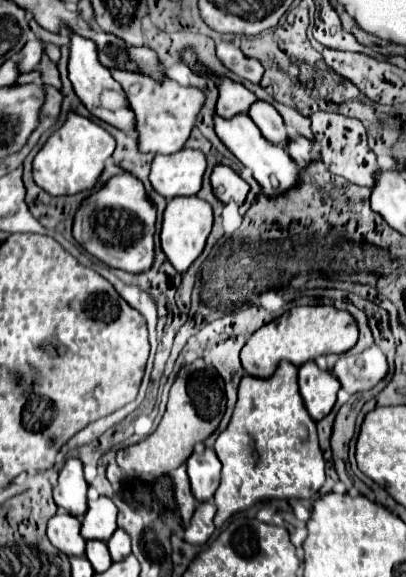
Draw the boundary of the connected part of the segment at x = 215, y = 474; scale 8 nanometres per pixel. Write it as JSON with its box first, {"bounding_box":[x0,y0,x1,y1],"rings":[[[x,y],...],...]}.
{"bounding_box":[185,449,221,501],"rings":[[[205,449],[205,453],[193,453],[185,465],[193,497],[197,501],[211,501],[221,479],[221,463],[215,451]]]}

